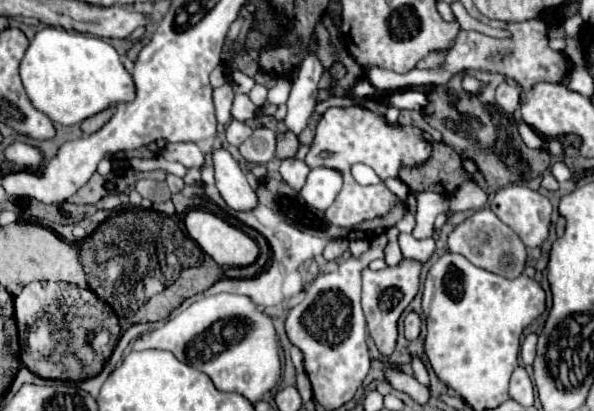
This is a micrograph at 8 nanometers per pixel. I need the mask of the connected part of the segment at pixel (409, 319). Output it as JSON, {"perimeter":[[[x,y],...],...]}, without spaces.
{"perimeter":[[[410,311],[404,319],[404,335],[406,339],[418,339],[420,335],[420,329],[422,329],[422,319],[416,311]]]}

